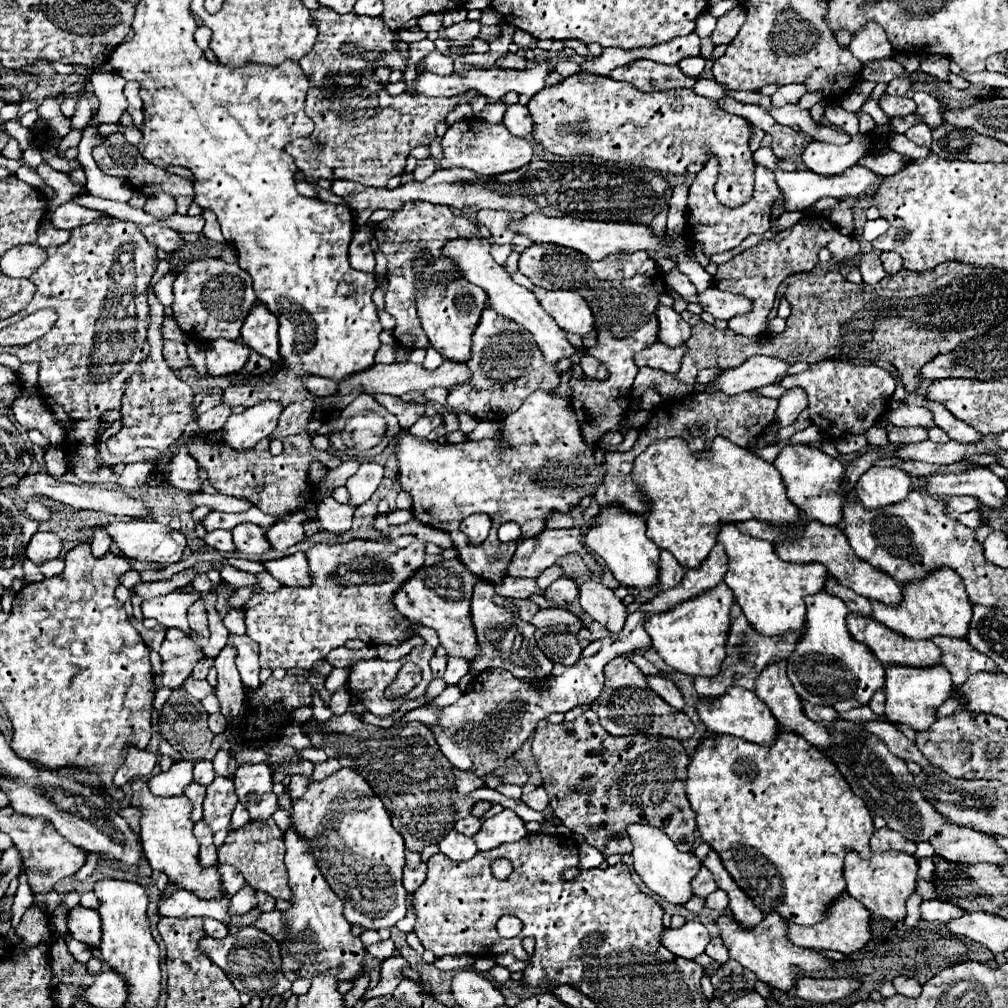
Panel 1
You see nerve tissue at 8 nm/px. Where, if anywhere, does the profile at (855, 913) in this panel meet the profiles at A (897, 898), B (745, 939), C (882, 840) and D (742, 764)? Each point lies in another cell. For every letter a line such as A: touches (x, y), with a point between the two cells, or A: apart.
A: touches (860, 903)
B: touches (795, 943)
C: apart
D: touches (819, 921)

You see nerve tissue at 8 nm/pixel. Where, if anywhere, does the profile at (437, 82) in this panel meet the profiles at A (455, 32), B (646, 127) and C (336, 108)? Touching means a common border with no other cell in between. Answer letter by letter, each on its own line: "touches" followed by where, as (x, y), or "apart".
A: apart
B: touches (538, 91)
C: touches (438, 96)

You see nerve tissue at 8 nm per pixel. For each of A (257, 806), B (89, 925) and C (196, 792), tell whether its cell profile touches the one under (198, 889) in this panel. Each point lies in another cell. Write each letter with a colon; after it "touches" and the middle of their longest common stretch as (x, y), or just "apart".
A: apart
B: apart
C: touches (192, 807)

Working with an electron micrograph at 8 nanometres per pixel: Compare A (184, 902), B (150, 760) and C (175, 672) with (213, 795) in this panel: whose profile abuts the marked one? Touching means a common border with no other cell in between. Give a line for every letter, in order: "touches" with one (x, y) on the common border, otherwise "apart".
A: apart
B: apart
C: apart

